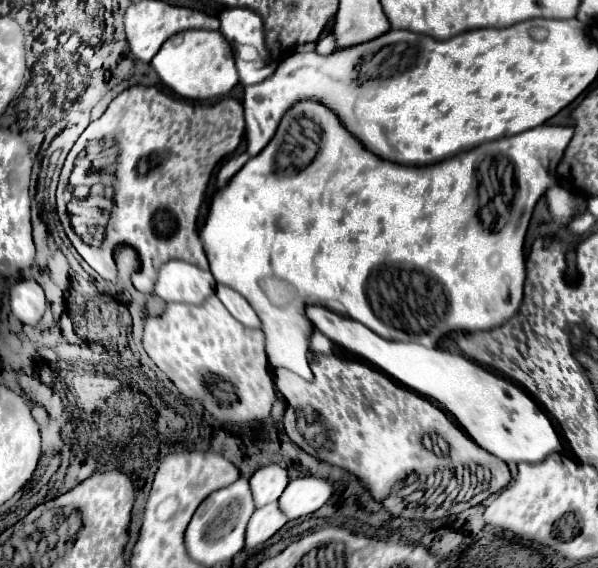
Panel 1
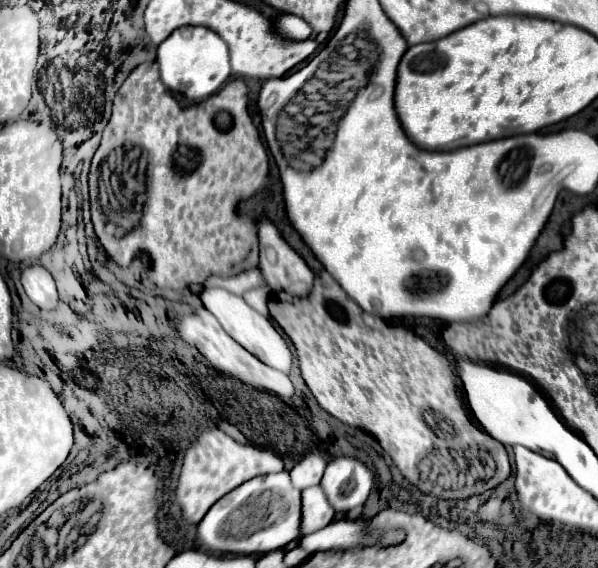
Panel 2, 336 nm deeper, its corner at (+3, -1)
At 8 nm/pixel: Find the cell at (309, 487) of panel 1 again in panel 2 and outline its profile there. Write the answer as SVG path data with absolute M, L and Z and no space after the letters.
M336 457L328 463L320 485L336 511L350 511L366 503L374 473L356 457Z

